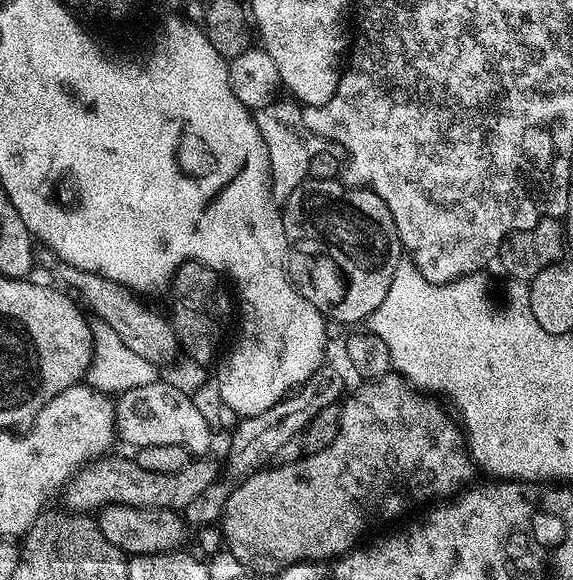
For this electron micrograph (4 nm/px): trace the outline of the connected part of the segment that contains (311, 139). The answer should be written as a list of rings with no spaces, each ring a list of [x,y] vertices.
[[[276,100],[256,109],[254,120],[267,146],[270,188],[279,202],[286,200],[302,181],[308,179],[308,170],[313,157],[325,150],[325,142],[303,122],[302,107],[291,100]]]

